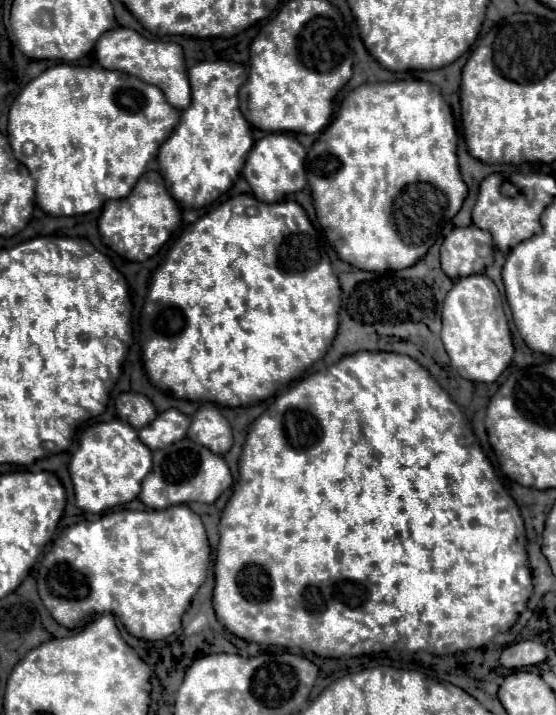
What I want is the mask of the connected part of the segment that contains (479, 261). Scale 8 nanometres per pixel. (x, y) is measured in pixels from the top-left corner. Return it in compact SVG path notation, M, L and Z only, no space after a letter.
M476 226L454 228L440 246L442 270L448 278L480 274L494 262L494 244L490 232Z

